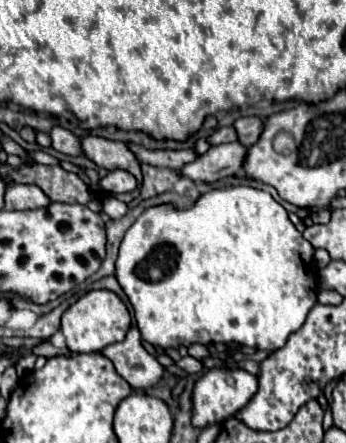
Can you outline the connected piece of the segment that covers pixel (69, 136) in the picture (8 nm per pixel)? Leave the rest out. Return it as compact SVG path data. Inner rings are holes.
M52 127L50 131L50 139L52 139L52 147L60 153L66 153L66 155L80 155L82 151L78 151L78 139L74 133L70 133L68 129L64 127Z

